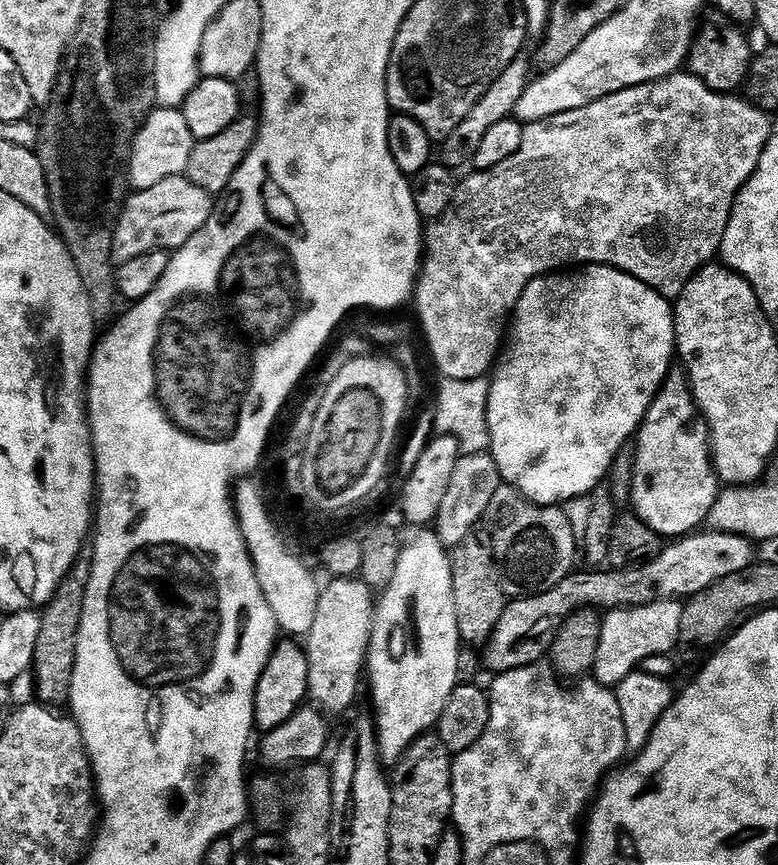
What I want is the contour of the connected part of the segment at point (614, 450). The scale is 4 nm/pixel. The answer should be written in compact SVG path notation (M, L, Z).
M589 264L579 270L564 270L559 274L534 278L534 282L530 282L530 286L522 290L522 298L517 302L516 310L510 317L510 331L507 333L502 355L490 376L490 453L497 463L503 483L515 488L524 499L545 506L556 506L561 502L595 493L609 475L616 455L639 433L640 424L646 418L654 398L660 393L660 387L664 385L669 372L673 371L676 355L676 317L673 305L669 297L658 294L650 286L638 282L638 278L617 268L608 268L604 264Z

